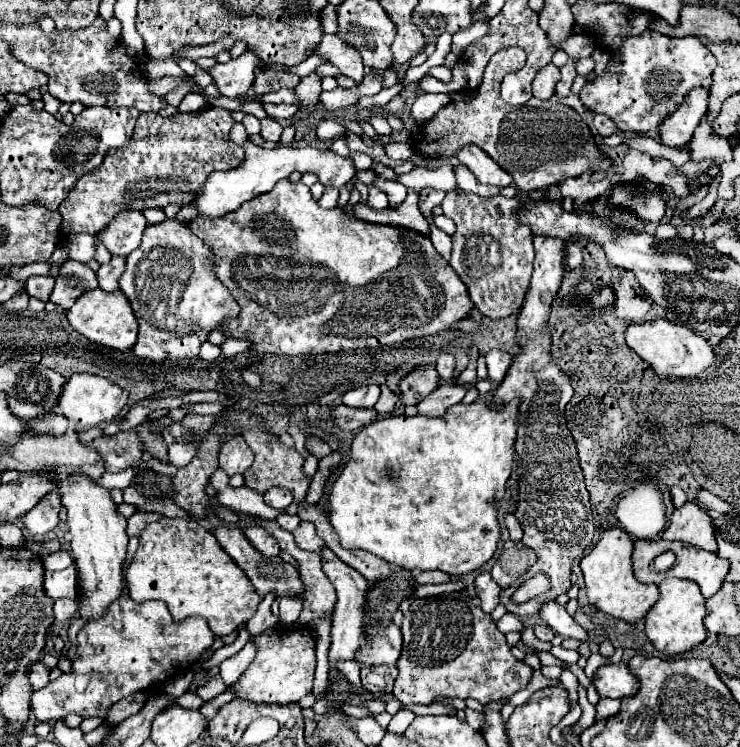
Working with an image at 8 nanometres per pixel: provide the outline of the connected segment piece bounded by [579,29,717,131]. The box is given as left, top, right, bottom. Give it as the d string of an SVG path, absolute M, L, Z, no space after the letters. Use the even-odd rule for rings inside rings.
M645 29L641 35L631 37L621 47L621 59L611 59L607 69L595 77L591 83L587 83L579 97L585 107L589 107L593 113L605 113L609 115L621 131L649 131L655 129L671 111L675 111L677 103L683 101L683 97L693 89L705 83L707 77L711 77L715 69L715 57L713 53L699 43L695 37L667 37L653 29Z

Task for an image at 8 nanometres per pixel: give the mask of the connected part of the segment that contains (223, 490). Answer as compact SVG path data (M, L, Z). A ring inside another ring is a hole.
M217 469L215 477L211 479L211 485L217 491L217 495L215 495L217 501L231 511L237 511L237 513L261 519L261 521L271 521L283 512L291 515L297 514L298 504L296 501L293 501L284 510L273 509L263 501L263 497L259 493L253 493L249 487L231 487L229 477L221 469Z

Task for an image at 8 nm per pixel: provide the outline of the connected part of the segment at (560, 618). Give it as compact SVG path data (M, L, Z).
M547 601L545 607L541 607L541 619L561 637L571 637L577 641L589 641L589 633L565 611L563 605L557 605L555 601Z

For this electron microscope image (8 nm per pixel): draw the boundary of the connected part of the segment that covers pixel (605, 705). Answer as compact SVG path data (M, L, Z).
M601 698L596 705L597 719L609 718L618 713L621 708L621 699Z

